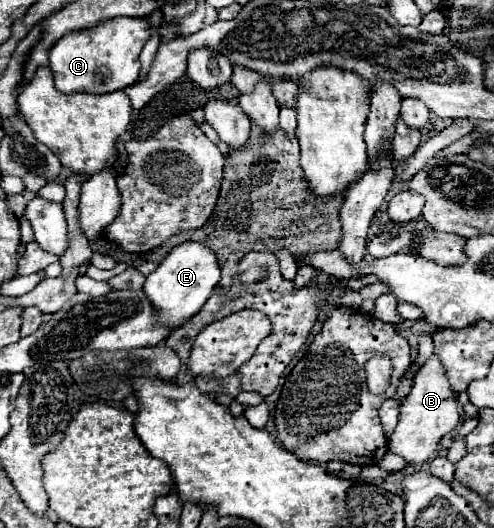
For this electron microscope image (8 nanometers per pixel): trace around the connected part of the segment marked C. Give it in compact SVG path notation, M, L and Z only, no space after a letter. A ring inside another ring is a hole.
M112 18L102 20L96 28L68 32L48 52L54 82L60 92L92 92L106 94L134 84L140 76L140 52L150 38L150 22L146 18Z

